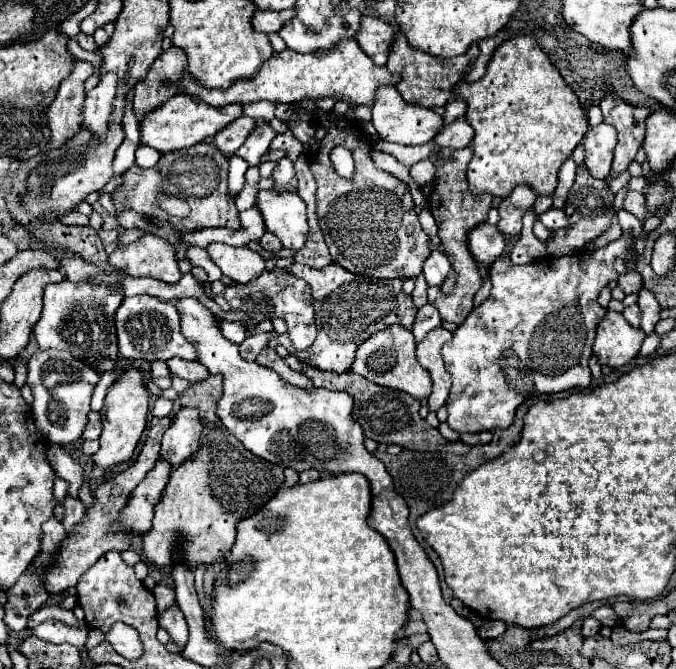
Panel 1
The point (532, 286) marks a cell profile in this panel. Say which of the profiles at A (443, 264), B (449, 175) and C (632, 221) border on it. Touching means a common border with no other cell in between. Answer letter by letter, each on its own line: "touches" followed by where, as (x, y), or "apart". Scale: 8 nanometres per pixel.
A: apart
B: touches (466, 316)
C: touches (631, 234)

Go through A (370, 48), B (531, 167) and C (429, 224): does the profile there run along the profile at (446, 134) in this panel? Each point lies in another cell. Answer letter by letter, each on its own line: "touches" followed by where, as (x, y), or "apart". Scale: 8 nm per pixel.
A: apart
B: touches (472, 128)
C: apart

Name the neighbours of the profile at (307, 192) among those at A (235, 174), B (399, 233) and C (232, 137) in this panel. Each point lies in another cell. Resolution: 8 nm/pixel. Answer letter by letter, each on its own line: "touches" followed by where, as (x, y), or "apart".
A: apart
B: touches (310, 168)
C: apart

